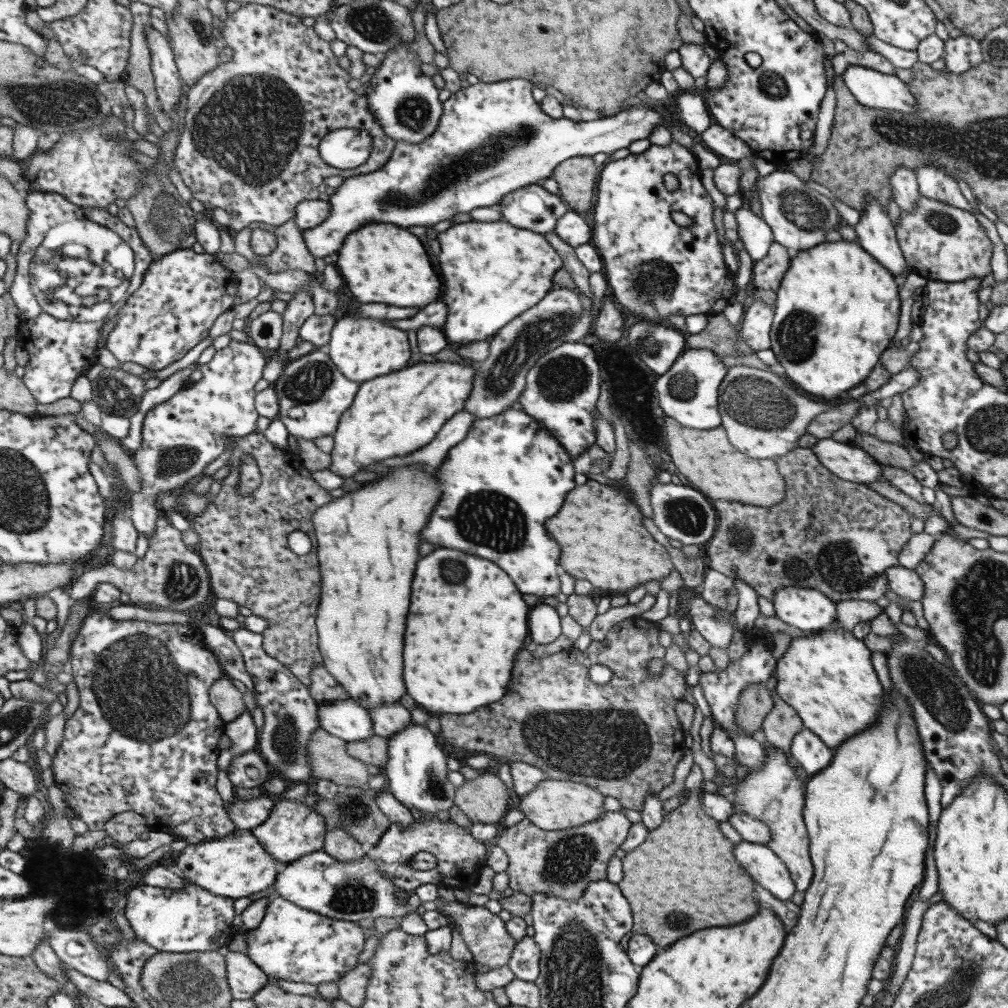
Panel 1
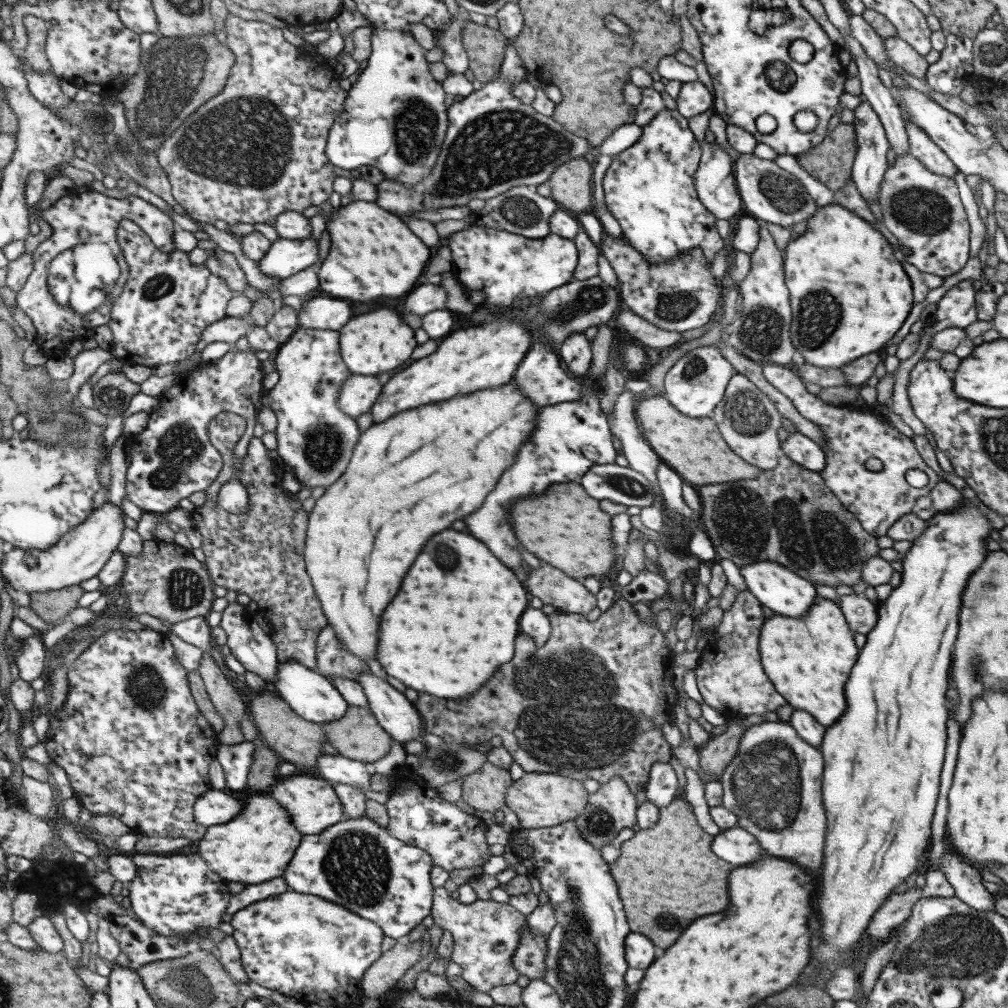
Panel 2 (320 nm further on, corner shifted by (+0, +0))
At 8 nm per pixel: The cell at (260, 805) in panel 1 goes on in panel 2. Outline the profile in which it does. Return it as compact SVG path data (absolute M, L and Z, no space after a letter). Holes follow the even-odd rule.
M209 788L195 799L192 817L205 828L229 822L242 810L242 803L223 791Z

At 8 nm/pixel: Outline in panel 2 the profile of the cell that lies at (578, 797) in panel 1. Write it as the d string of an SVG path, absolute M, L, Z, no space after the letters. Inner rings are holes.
M532 772L512 781L505 789L504 804L517 817L519 829L534 829L573 820L584 811L587 795L582 781L548 772Z

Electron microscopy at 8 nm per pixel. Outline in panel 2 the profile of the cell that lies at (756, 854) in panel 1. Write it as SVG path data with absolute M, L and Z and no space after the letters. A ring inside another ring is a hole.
M737 826L720 830L711 842L711 852L733 866L756 862L765 853L752 834Z

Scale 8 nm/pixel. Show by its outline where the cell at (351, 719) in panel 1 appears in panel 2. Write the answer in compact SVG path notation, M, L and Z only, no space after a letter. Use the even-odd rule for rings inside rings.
M278 662L276 669L276 679L269 688L289 706L293 713L303 720L321 725L337 720L346 711L348 705L336 691L329 678L295 662Z

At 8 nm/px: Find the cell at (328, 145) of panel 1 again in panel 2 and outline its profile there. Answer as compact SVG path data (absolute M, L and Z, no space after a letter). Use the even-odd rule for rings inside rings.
M373 27L370 36L370 47L371 50L367 59L367 65L365 68L359 70L357 81L351 85L351 89L346 92L342 104L343 110L339 113L339 116L333 121L333 124L328 130L324 153L327 155L328 161L334 167L351 170L357 167L373 166L377 168L378 172L381 172L385 179L392 178L392 180L399 180L399 182L405 184L405 186L413 186L413 184L417 184L421 178L429 176L429 172L431 172L431 168L433 168L433 164L435 164L435 160L437 160L437 152L439 152L439 146L441 146L441 142L443 142L448 125L446 108L443 103L445 94L441 84L437 83L433 77L431 77L428 67L429 62L424 59L426 50L417 44L410 32L399 32L397 30Z

